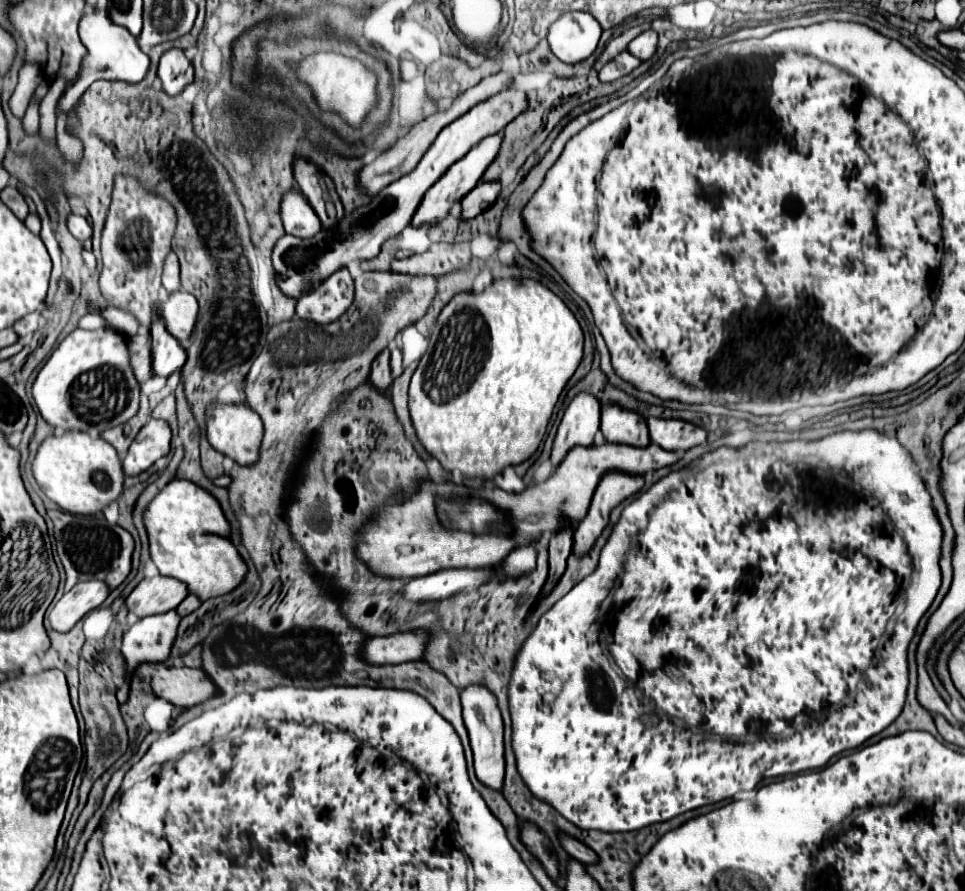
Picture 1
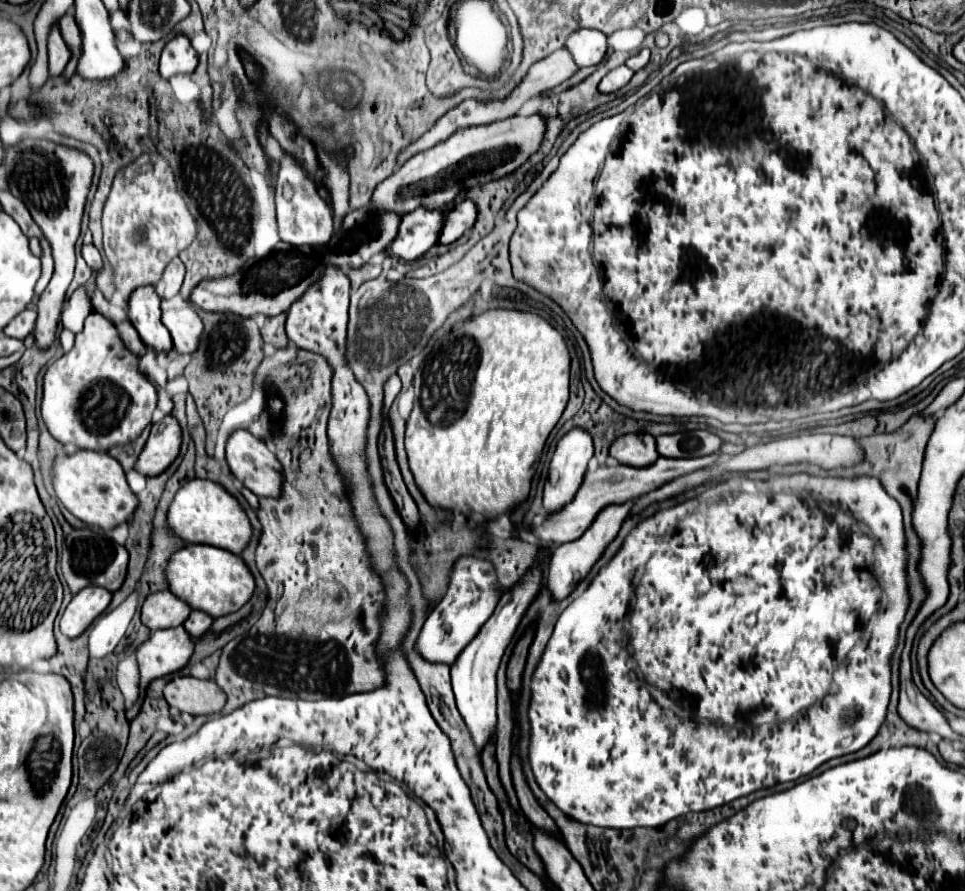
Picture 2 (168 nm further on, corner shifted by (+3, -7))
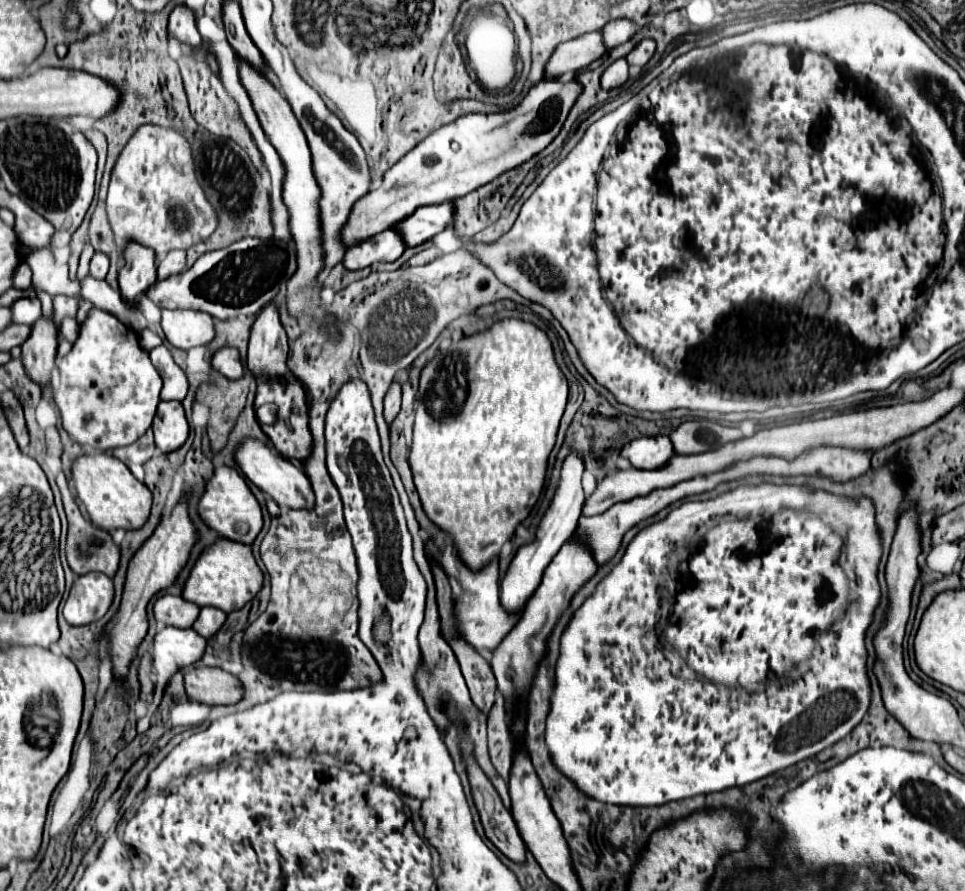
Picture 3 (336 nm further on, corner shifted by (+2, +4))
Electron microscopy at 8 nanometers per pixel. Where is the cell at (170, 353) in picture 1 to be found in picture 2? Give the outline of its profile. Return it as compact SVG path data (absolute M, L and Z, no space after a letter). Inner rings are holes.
M141 286L129 296L127 316L141 340L155 352L169 352L173 348L167 328L161 324L161 298L153 286Z

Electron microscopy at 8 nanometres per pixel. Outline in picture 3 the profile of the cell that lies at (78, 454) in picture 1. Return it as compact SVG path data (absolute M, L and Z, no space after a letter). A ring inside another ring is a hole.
M86 453L74 459L72 479L78 497L86 505L86 511L94 525L110 529L138 529L146 523L152 505L150 489L140 483L130 469L110 453Z

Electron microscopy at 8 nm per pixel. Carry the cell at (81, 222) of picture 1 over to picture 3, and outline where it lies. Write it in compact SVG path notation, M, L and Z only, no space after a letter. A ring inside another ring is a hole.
M96 251L90 261L90 275L96 279L104 279L108 273L108 255L102 251Z

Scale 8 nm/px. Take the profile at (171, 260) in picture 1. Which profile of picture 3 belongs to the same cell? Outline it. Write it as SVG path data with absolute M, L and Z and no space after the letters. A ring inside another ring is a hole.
M170 251L160 263L158 263L158 279L164 281L172 275L178 275L184 271L186 265L186 251Z

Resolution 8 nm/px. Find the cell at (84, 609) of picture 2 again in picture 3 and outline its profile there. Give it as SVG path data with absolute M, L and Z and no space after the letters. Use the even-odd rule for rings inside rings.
M86 573L78 577L64 605L64 619L70 625L88 625L106 615L114 599L112 579L104 573Z

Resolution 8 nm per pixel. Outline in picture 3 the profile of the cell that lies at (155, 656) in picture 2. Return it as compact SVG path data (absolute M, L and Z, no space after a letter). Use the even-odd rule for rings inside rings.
M164 627L154 637L154 653L152 653L152 667L156 673L156 685L164 689L166 681L186 665L196 663L206 647L206 639L194 629L178 629L178 627Z

